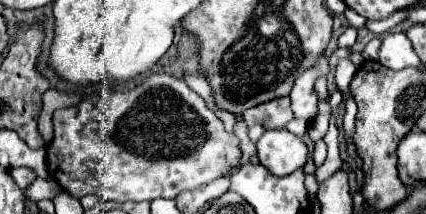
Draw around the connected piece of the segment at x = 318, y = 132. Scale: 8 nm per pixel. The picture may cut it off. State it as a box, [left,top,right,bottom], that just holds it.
[309,113,329,141]

